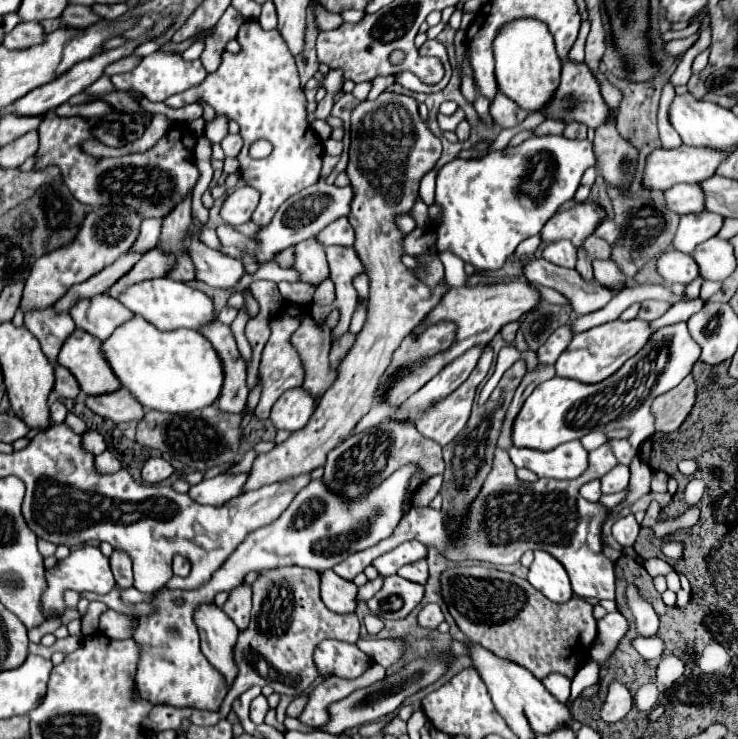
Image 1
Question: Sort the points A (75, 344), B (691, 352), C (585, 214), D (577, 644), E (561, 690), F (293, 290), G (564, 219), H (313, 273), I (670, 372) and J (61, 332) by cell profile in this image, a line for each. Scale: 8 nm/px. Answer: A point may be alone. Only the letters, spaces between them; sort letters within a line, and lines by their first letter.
A
B I
C G
D
E
F
H
J

